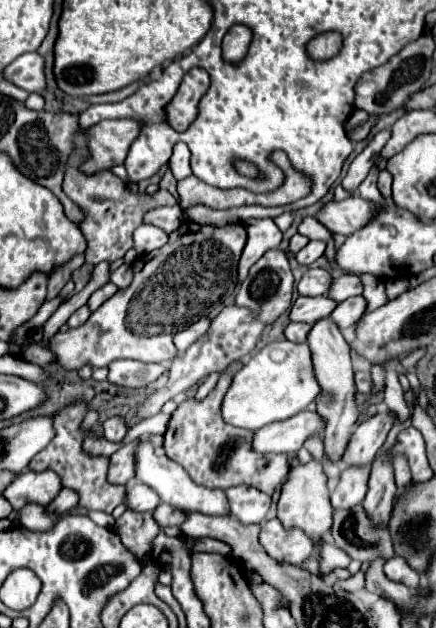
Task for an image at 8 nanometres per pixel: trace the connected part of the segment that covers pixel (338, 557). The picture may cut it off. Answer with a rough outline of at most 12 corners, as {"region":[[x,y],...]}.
{"region":[[324,542],[320,552],[320,578],[346,568],[350,558]]}

